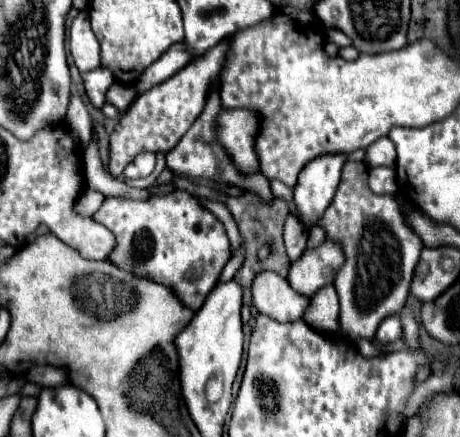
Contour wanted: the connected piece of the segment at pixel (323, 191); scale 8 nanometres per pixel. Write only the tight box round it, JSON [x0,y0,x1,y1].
[295,154,347,228]

